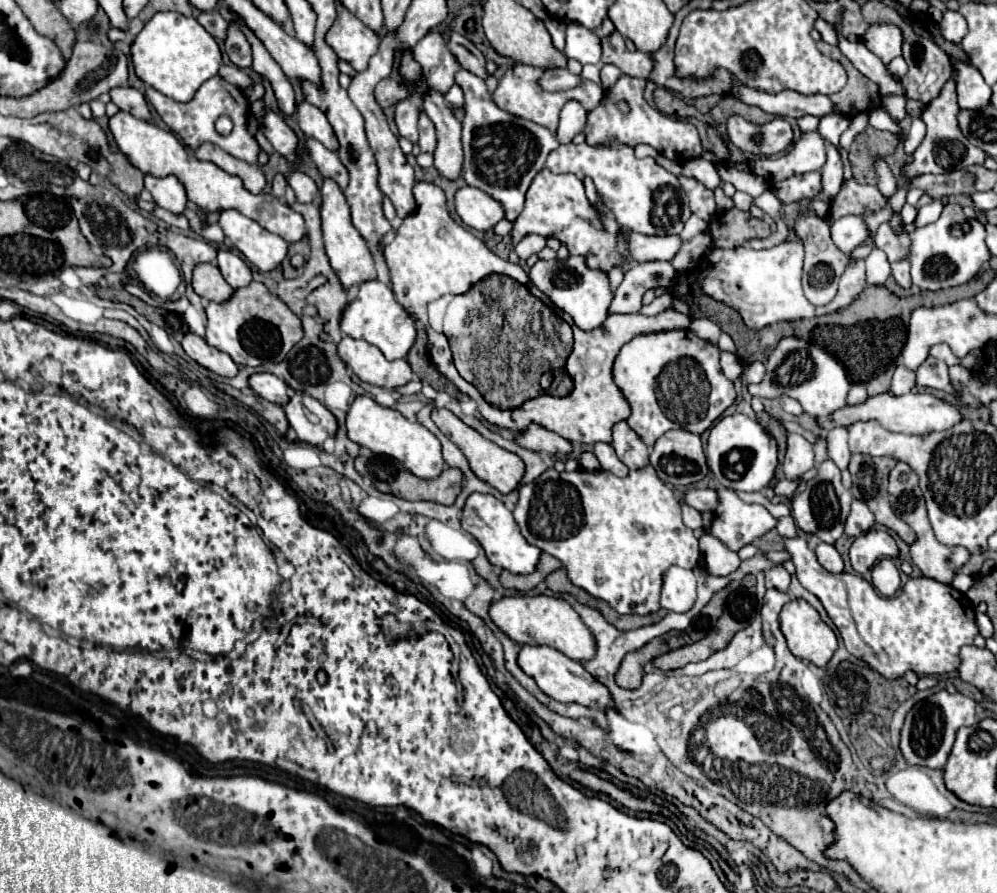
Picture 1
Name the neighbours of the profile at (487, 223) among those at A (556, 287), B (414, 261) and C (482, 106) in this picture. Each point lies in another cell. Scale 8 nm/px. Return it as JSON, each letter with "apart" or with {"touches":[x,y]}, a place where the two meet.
{"A":"apart","B":{"touches":[468,227]},"C":{"touches":[490,195]}}

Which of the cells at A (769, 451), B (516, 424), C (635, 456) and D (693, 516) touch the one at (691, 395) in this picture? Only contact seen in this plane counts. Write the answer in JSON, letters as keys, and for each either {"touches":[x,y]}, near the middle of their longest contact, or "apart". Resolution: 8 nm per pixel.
{"A":{"touches":[716,420]},"B":{"touches":[618,353]},"C":{"touches":[637,433]},"D":"apart"}

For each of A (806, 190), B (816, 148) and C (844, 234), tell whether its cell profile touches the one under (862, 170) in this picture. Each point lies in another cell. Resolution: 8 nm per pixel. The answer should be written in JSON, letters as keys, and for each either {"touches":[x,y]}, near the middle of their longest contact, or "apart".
{"A":"apart","B":"apart","C":"apart"}

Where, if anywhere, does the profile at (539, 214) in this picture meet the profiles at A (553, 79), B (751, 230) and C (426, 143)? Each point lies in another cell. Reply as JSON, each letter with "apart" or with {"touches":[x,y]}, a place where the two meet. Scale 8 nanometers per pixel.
{"A":"apart","B":"apart","C":"apart"}

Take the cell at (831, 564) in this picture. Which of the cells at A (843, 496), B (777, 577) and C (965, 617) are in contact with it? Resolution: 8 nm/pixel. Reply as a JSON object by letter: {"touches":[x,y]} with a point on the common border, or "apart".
{"A":{"touches":[827,543]},"B":"apart","C":{"touches":[824,567]}}

